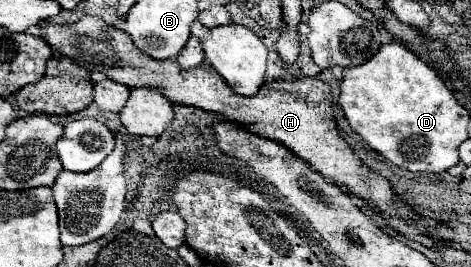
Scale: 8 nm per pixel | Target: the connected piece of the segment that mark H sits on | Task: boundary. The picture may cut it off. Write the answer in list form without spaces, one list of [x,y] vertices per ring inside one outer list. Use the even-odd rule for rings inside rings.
[[[84,16],[76,24],[42,24],[44,28],[44,40],[56,48],[60,54],[74,58],[76,64],[86,68],[88,72],[102,72],[110,80],[120,82],[128,88],[136,86],[152,86],[152,88],[162,88],[164,96],[172,104],[186,104],[194,108],[202,108],[208,112],[216,112],[230,122],[236,122],[240,126],[246,126],[256,136],[276,140],[284,144],[288,150],[298,154],[298,158],[306,160],[308,164],[314,166],[322,176],[346,186],[352,194],[360,196],[364,202],[368,202],[372,208],[378,210],[378,216],[386,220],[386,224],[394,226],[400,234],[404,234],[410,240],[418,240],[424,246],[434,246],[434,240],[426,234],[424,230],[432,234],[442,234],[450,236],[452,230],[430,222],[428,218],[418,218],[418,214],[410,214],[406,206],[390,206],[394,202],[394,192],[388,180],[382,176],[370,172],[368,168],[362,168],[360,160],[354,156],[354,152],[348,148],[348,144],[342,140],[338,134],[334,116],[332,116],[332,92],[330,86],[306,78],[306,80],[292,80],[292,82],[282,82],[282,80],[272,80],[260,86],[258,94],[250,98],[242,98],[218,78],[218,74],[212,68],[190,68],[182,70],[176,60],[154,60],[140,50],[136,50],[132,38],[124,30],[118,30],[114,26],[106,26],[102,18],[96,16]]]

